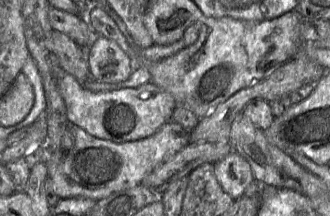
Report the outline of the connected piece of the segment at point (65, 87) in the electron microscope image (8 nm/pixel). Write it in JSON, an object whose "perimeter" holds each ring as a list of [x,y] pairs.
{"perimeter":[[[65,72],[59,74],[58,86],[71,126],[79,126],[95,137],[115,142],[135,141],[153,135],[172,120],[176,106],[173,96],[152,81],[134,88],[90,91],[74,76]]]}

